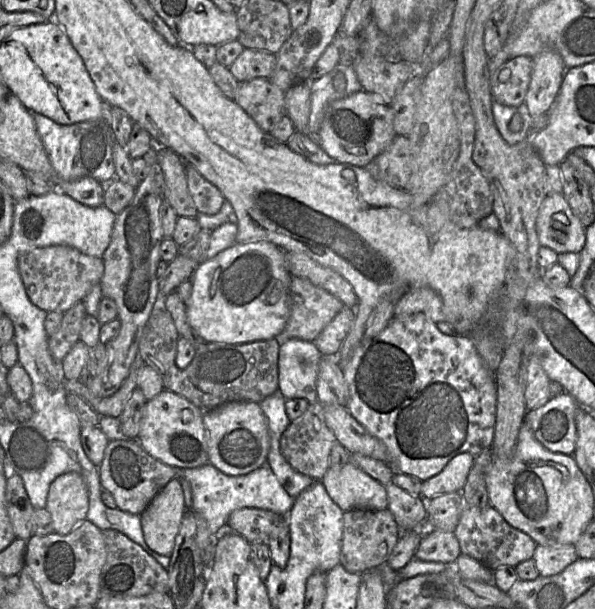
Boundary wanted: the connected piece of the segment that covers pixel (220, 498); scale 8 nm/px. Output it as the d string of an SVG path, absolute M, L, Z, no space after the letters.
M207 463L196 468L179 469L176 478L189 482L192 491L191 509L205 519L212 535L220 533L230 514L237 509L258 508L287 516L295 499L284 490L268 463L238 476L224 474Z

